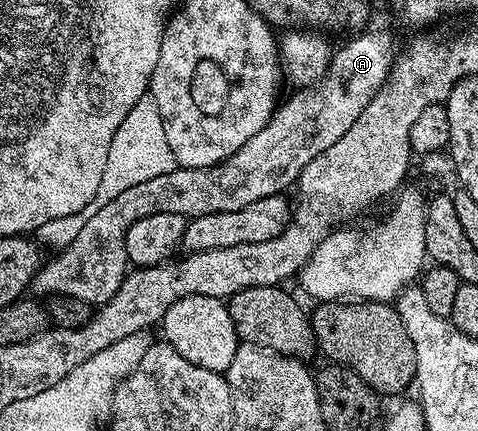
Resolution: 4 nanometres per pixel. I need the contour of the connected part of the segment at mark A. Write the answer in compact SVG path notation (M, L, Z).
M361 32L354 35L353 40L345 43L338 51L337 49L332 53L330 57L329 65L325 69L325 73L320 79L320 86L311 88L307 91L299 90L295 94L291 95L287 102L282 101L276 110L273 112L271 120L255 134L251 136L251 139L247 140L247 143L243 144L239 148L238 152L235 152L228 158L226 162L220 162L218 166L208 166L207 168L187 168L182 166L180 168L174 168L171 172L163 172L163 176L154 176L153 179L145 181L143 184L134 184L132 188L126 188L125 191L119 192L119 196L115 196L115 200L111 200L111 204L103 204L103 208L99 208L99 212L95 212L95 216L91 216L91 220L87 220L87 224L83 224L83 229L75 235L75 240L71 240L71 244L67 244L59 251L56 251L52 255L53 260L51 262L46 261L42 265L41 269L33 275L33 280L29 284L28 293L33 296L41 296L37 294L45 294L44 296L60 296L62 298L74 298L75 300L83 300L90 306L90 308L96 308L99 306L105 306L111 300L111 296L115 296L115 292L119 292L119 284L123 284L126 274L131 269L131 263L127 256L127 228L131 228L131 224L135 224L135 220L143 220L143 216L155 216L159 212L175 212L179 216L183 216L186 220L191 218L198 218L199 216L211 216L215 212L236 212L237 209L245 208L249 204L253 204L255 200L266 199L269 195L275 195L284 193L296 183L299 175L302 174L303 168L319 156L320 152L325 152L328 148L331 148L346 134L347 130L351 128L352 124L359 118L361 112L366 108L375 96L375 92L384 84L387 76L390 74L396 58L399 53L399 45L397 46L396 38L389 32Z

